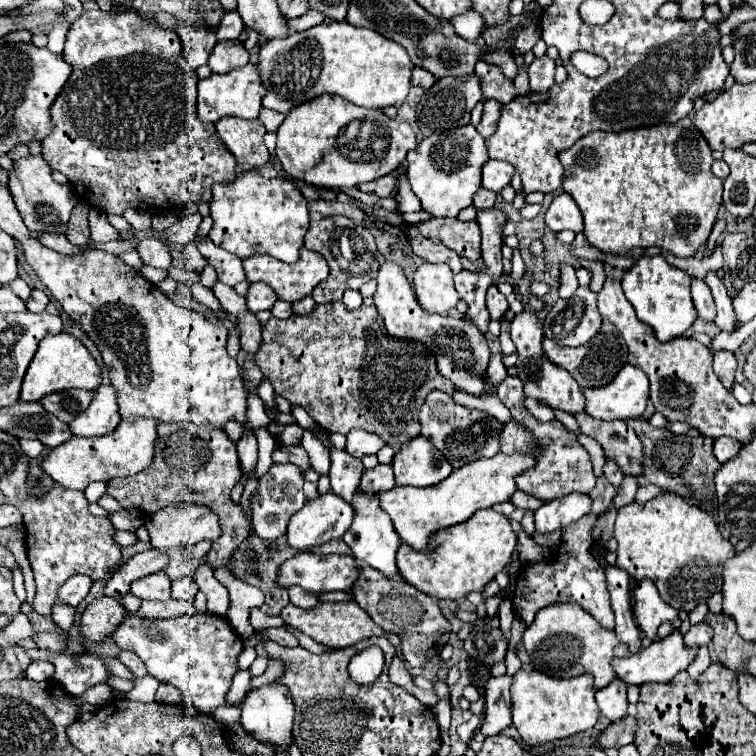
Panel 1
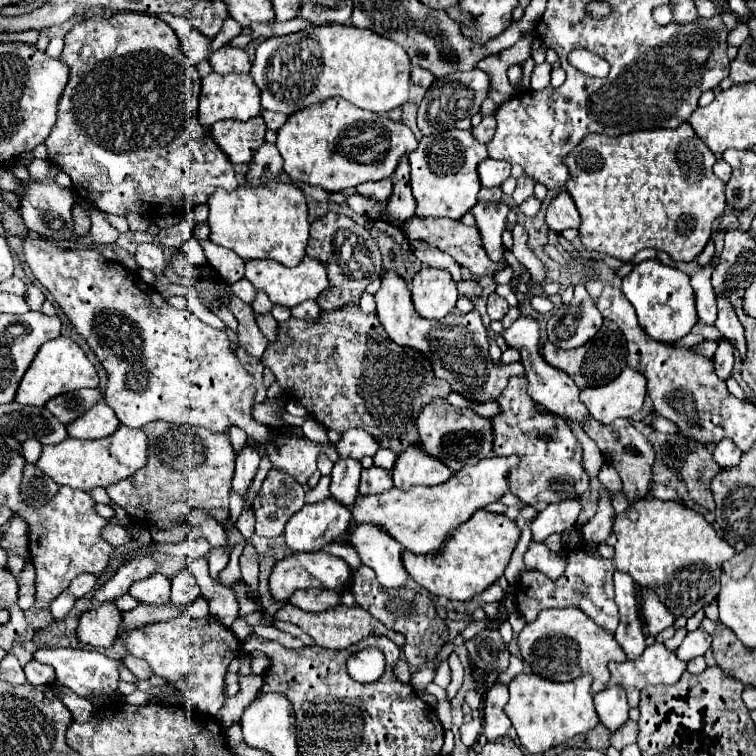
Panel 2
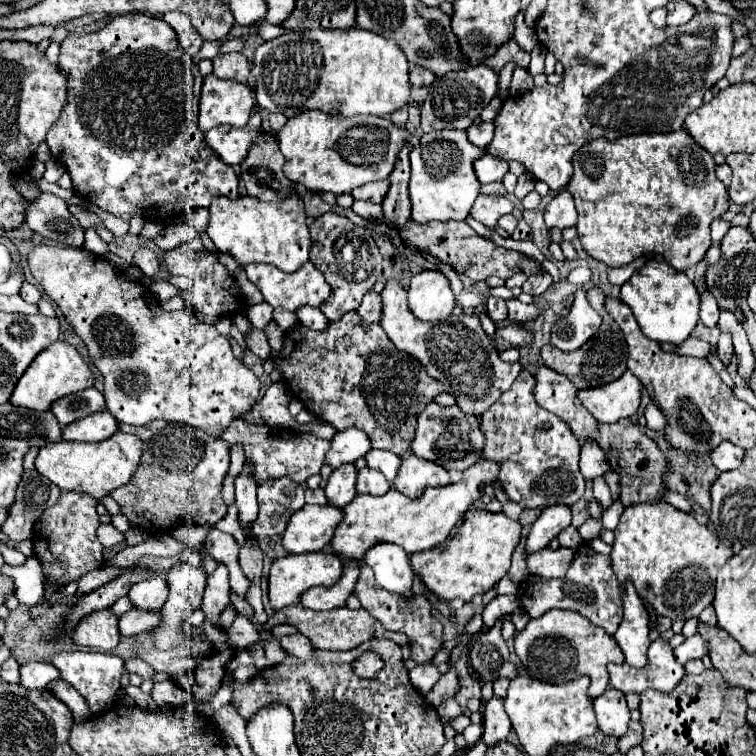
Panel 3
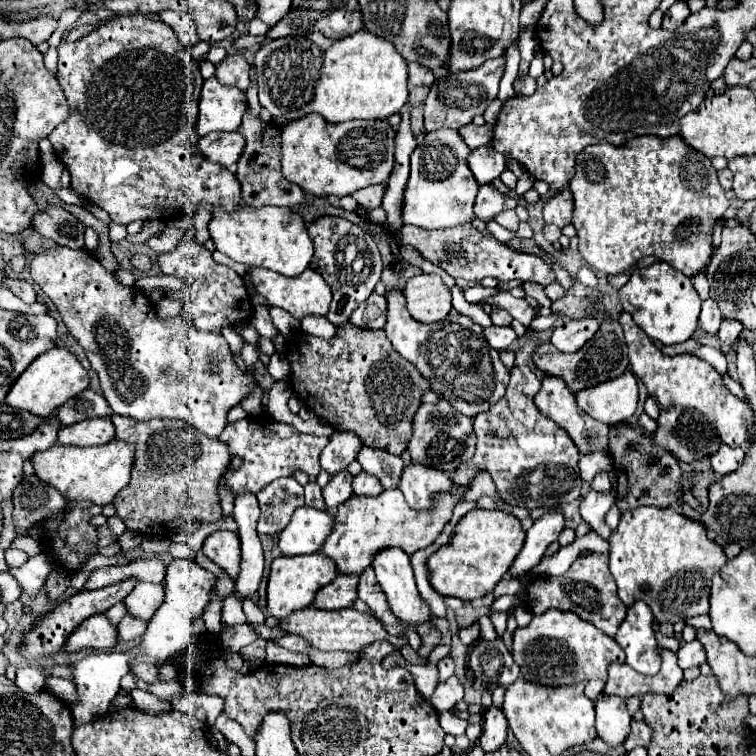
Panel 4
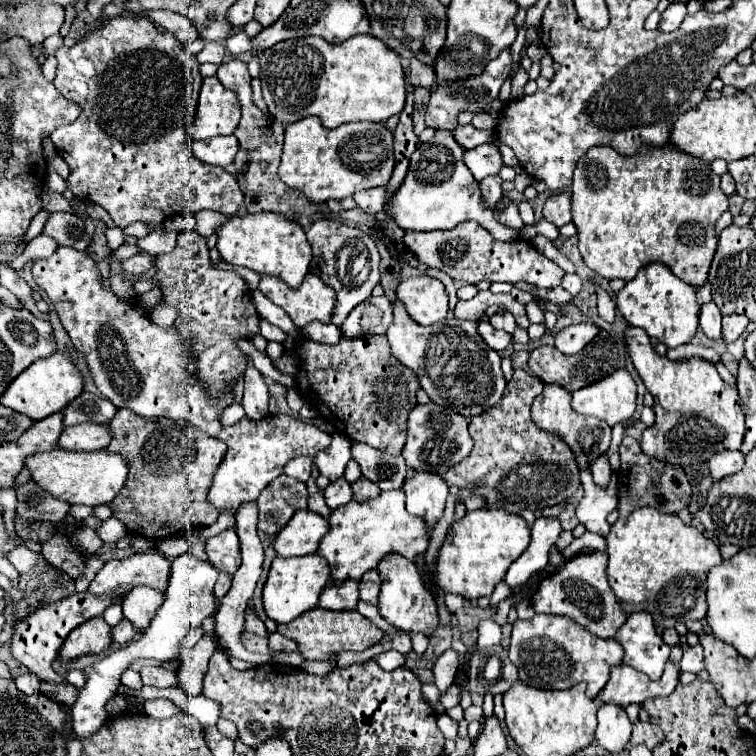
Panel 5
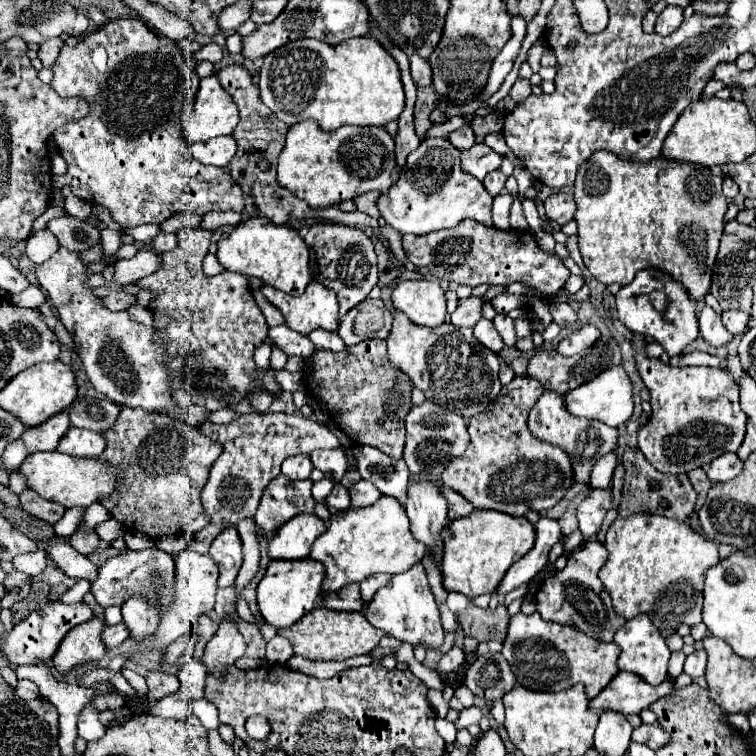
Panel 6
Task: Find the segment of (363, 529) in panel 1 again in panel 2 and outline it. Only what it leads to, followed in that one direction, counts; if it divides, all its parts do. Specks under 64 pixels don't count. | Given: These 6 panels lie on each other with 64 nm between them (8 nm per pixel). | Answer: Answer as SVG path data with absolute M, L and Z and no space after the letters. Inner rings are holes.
M358 524L354 536L350 536L350 544L356 548L362 564L376 572L382 586L398 588L406 584L408 574L402 566L402 544L386 536L382 528L374 528L374 524Z

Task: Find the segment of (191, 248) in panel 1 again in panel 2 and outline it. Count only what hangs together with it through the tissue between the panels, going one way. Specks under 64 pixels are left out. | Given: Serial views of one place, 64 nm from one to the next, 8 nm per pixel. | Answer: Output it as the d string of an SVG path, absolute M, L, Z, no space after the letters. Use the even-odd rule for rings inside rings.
M198 238L188 240L188 242L182 246L182 252L186 254L186 258L188 258L196 268L206 266L206 256L204 256L204 252L200 250L200 242L198 242Z

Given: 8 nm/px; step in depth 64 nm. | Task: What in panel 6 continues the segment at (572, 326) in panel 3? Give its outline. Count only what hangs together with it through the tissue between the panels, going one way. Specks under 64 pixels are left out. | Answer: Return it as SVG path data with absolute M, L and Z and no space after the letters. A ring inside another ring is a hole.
M586 324L586 326L580 326L578 330L570 332L566 338L562 338L558 342L556 350L562 356L574 356L574 354L580 354L582 350L590 348L598 338L600 338L600 330L592 324Z

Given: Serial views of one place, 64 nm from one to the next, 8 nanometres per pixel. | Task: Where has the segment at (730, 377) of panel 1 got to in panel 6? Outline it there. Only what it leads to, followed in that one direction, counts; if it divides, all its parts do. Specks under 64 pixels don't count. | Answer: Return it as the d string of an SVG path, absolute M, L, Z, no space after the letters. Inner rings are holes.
M728 310L728 312L722 312L722 322L732 336L740 336L742 332L746 332L750 314L746 314L742 310Z

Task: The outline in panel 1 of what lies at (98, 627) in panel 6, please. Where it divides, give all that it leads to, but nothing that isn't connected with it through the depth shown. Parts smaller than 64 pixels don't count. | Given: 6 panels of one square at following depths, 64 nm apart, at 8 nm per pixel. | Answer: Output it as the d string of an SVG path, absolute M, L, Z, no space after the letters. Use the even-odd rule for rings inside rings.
M100 596L88 604L82 614L82 634L92 642L100 642L116 630L124 616L126 608L116 598Z

